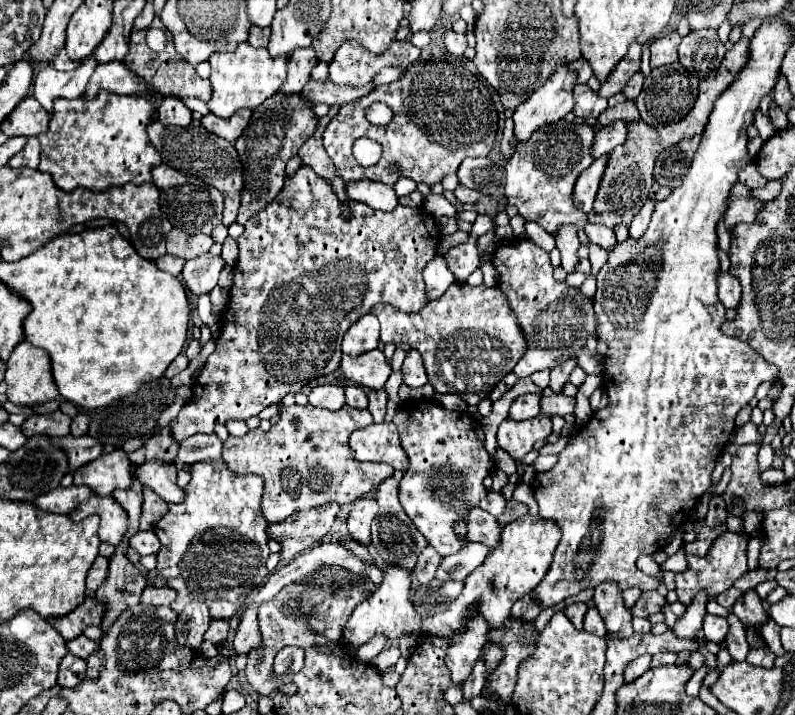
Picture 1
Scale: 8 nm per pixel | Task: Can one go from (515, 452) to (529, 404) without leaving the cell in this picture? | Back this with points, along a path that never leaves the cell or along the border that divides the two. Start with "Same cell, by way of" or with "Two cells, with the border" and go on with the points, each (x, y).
Two cells, with the border (509, 416), (511, 419), (515, 419), (515, 421), (526, 421), (527, 419), (537, 417), (537, 415), (540, 415), (542, 412)

